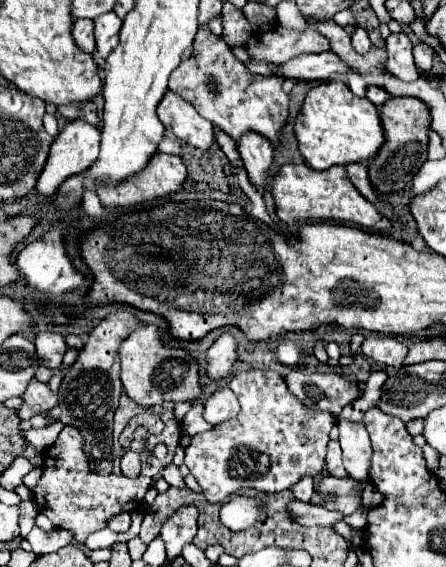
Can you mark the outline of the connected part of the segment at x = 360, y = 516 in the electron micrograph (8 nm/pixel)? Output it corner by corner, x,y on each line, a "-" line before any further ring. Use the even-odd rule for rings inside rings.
362,507
361,511
360,509
357,510
353,514
346,516
344,520
355,529
365,528
367,524
368,512
370,512
370,509

